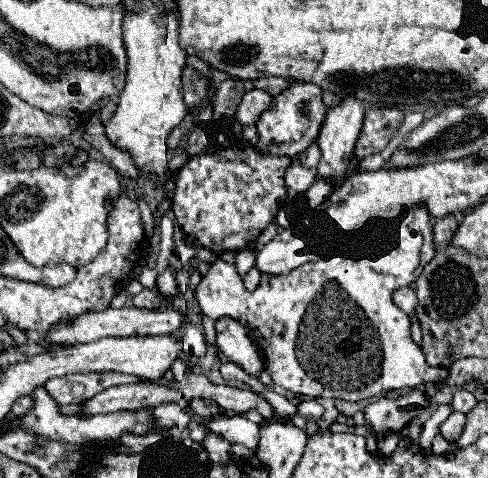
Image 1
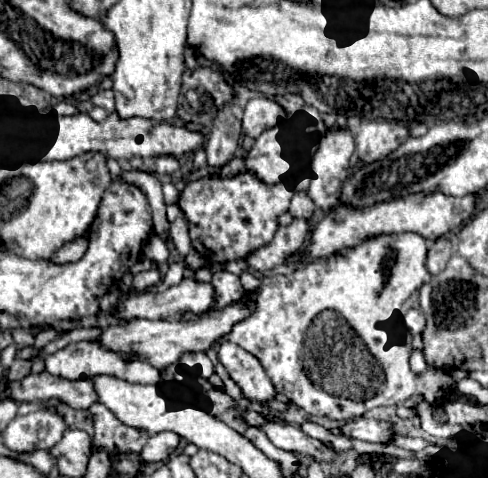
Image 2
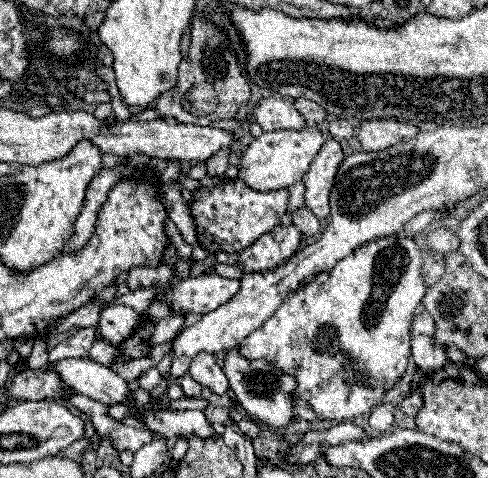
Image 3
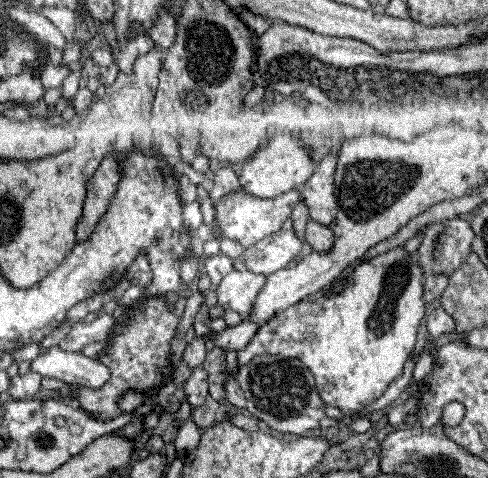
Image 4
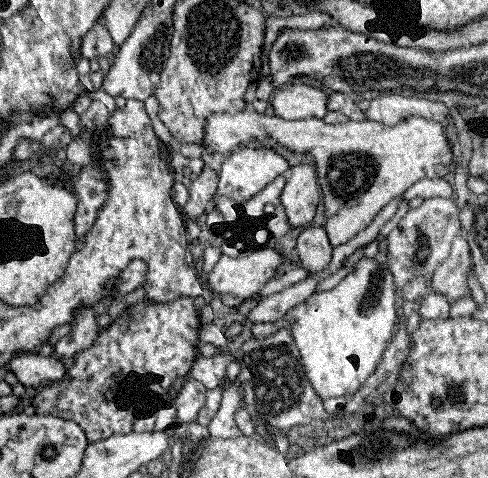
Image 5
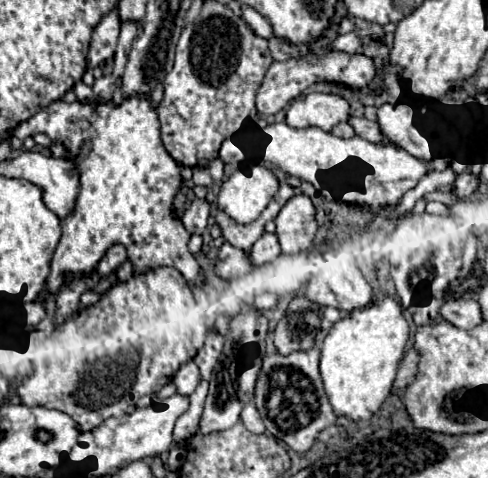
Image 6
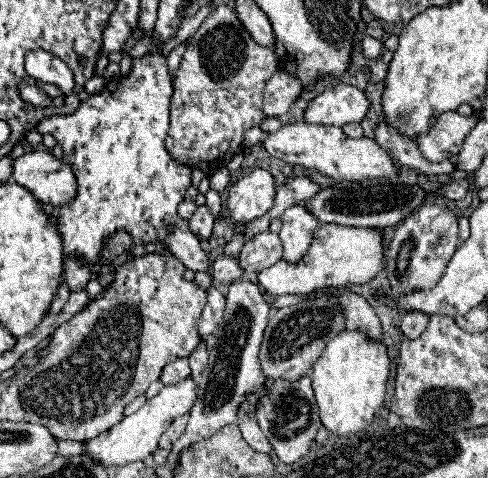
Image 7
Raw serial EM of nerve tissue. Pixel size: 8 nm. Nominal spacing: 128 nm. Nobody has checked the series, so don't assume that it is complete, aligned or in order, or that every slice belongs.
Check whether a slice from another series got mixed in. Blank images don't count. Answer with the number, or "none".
none

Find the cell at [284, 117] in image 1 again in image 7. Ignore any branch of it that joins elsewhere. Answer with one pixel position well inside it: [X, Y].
[255, 193]

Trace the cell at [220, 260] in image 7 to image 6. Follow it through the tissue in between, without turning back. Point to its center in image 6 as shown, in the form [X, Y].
[232, 260]

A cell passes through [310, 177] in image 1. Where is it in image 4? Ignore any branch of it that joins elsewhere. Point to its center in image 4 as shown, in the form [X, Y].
[321, 237]

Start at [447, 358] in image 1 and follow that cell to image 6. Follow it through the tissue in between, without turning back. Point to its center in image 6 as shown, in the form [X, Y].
[470, 259]

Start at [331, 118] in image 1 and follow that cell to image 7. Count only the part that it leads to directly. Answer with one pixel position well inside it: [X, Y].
[299, 226]

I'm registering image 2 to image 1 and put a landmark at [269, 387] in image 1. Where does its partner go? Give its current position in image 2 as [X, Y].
[269, 402]

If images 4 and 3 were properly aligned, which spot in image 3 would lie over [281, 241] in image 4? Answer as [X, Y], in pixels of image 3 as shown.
[273, 241]

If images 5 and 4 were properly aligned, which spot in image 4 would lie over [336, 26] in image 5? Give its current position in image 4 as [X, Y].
[336, 39]

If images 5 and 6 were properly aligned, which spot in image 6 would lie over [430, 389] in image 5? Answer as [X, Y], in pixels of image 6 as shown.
[446, 400]

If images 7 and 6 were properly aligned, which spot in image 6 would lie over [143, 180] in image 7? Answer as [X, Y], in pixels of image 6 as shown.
[135, 182]

